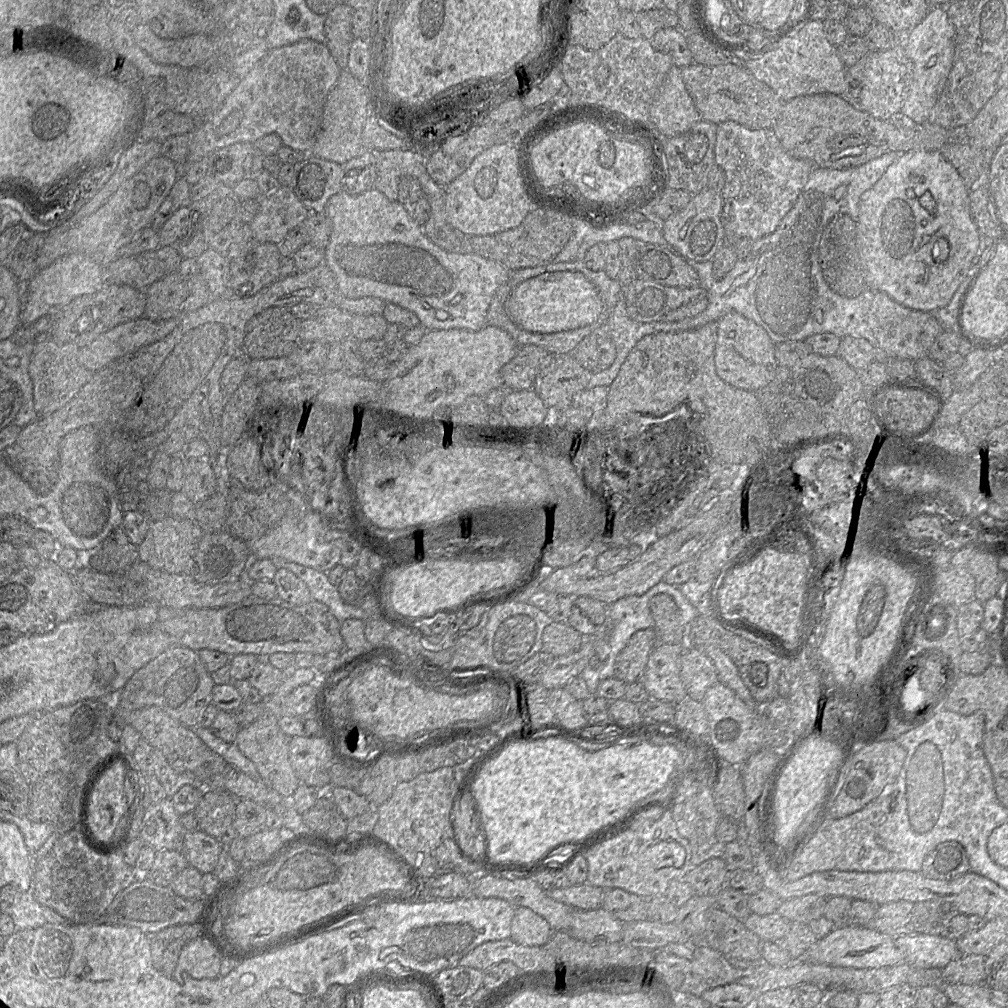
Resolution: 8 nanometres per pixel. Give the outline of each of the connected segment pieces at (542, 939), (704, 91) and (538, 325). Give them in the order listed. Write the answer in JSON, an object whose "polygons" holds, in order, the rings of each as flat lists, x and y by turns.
{"polygons":[[[515,907,511,921,510,939,514,942,536,947,546,944,553,935,549,923,526,907]],[[692,63,681,68,682,79,701,119,715,124,737,122,749,129,771,129,784,104,774,91,755,78,745,66,732,63,707,66]],[[546,272,514,288,506,301,506,312,515,324,526,331,556,333,592,324,603,313,603,302,595,285,582,273]]]}

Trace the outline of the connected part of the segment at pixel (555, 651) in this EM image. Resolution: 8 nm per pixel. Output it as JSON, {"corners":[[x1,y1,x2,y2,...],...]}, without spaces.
{"corners":[[553,622,542,634,542,650,554,657,559,657,578,651,585,637,568,623]]}

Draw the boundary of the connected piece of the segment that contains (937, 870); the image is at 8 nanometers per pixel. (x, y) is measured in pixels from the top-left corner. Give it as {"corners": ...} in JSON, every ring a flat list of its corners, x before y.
{"corners":[[956,841,936,846,923,861,921,873,936,880,951,880,970,872,964,847]]}

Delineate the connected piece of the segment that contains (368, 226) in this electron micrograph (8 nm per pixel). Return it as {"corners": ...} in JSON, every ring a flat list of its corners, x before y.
{"corners":[[372,188,360,194,350,194,345,190,341,190,331,196,327,201,324,214,329,217,332,222,332,233,324,251,324,264,326,264,334,273,341,296,351,299,377,297,384,300,386,303,396,304,401,308,415,313,420,320,421,326,423,326,426,331,448,329,479,331,486,325,486,316,492,298,497,289,504,283,507,283,509,279,510,270,504,265,477,254,457,253,443,250,425,235,423,228,413,219,409,207,401,204,398,200,389,200,376,188]]}

